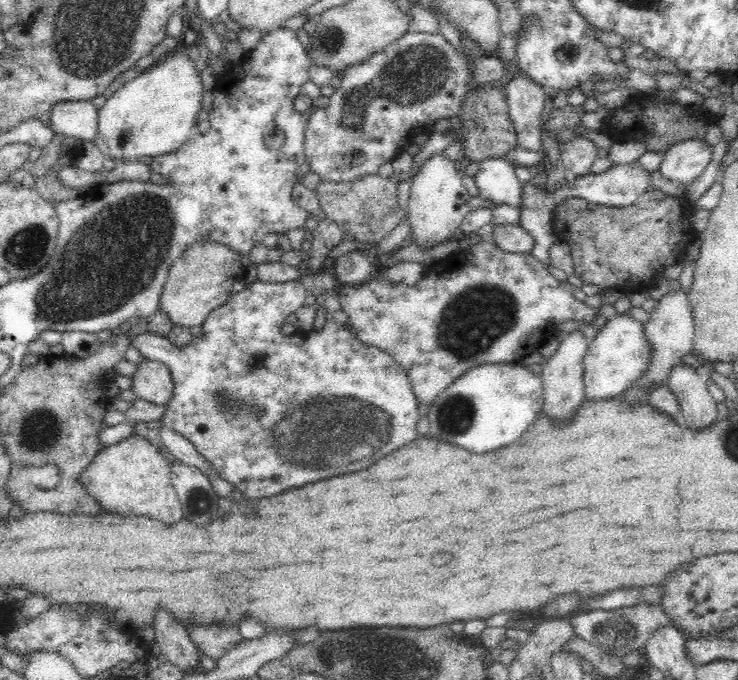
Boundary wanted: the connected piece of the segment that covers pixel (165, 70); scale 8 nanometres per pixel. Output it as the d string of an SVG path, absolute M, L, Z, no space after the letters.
M185 50L172 51L119 88L99 108L94 141L106 157L116 162L174 152L195 133L194 124L202 110L204 92L194 61Z

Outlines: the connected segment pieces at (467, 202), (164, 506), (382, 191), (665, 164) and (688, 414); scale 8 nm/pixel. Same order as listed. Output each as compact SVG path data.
M437 152L426 159L423 166L412 177L408 202L411 232L407 242L415 242L423 249L430 249L441 242L459 235L459 227L471 210L493 208L492 200L480 195L471 196L462 185L463 173L456 169L455 162Z
M133 435L116 444L105 446L82 471L82 484L108 512L122 516L150 516L164 524L182 518L180 502L172 488L171 468L155 445Z
M376 174L356 176L350 182L320 182L315 188L320 208L326 219L335 222L343 230L343 240L376 242L386 238L400 222L402 213L398 206L395 182Z
M706 140L676 142L664 153L657 171L666 180L688 185L704 172L711 161L712 151Z
M674 366L667 385L679 402L686 426L702 430L719 419L717 403L708 393L707 381L692 366Z

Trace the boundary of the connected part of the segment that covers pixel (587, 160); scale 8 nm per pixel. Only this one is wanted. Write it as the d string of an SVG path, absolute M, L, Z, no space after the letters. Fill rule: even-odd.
M574 137L565 143L559 142L562 166L569 176L582 176L590 172L593 162L598 158L596 145L585 137Z

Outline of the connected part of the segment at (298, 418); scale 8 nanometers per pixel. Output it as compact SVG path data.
M297 279L286 282L262 282L257 280L247 284L247 288L230 296L226 304L218 306L216 310L210 311L208 318L202 324L202 333L192 338L192 342L178 347L167 337L158 336L155 333L147 332L134 336L130 346L138 349L142 357L146 360L163 363L172 373L173 393L170 402L165 405L165 413L161 422L172 429L174 433L179 433L194 445L194 448L212 465L212 469L232 484L238 491L248 498L266 498L272 494L278 494L286 488L302 486L306 482L316 482L322 478L338 476L338 474L348 474L348 472L358 472L374 464L376 460L384 458L386 454L398 450L400 446L412 442L418 438L416 422L420 418L418 412L419 404L416 402L410 381L406 377L404 370L389 356L381 352L379 348L363 344L356 339L354 333L346 326L335 322L331 315L328 315L326 324L319 332L308 330L308 340L302 340L300 334L286 336L280 332L282 326L286 324L286 318L303 306L305 289Z

